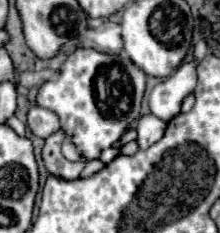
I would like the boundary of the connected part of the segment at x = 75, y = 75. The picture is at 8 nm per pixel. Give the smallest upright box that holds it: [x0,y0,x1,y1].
[38,48,146,160]

